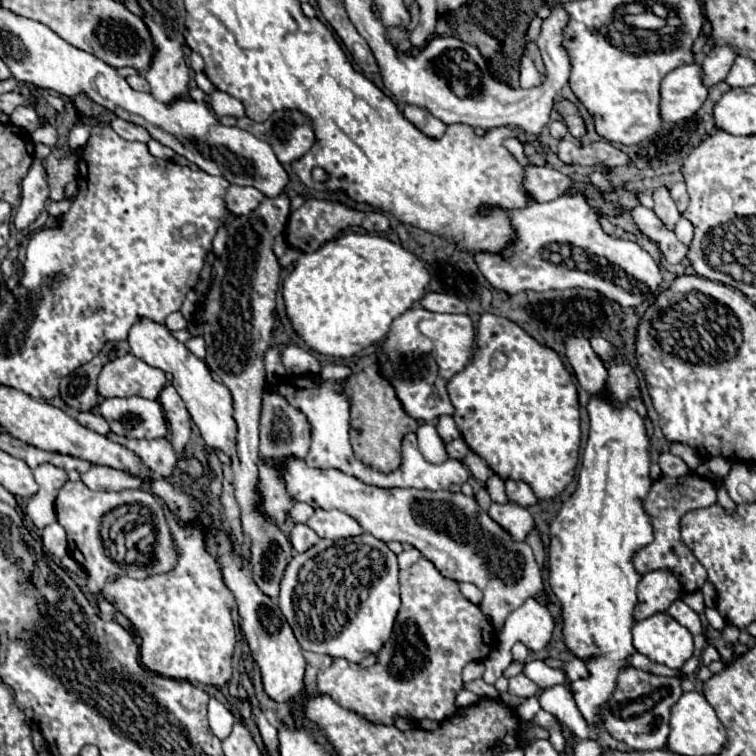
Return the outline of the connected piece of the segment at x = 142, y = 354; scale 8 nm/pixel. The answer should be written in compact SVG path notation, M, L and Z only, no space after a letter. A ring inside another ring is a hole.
M140 318L130 328L128 342L130 342L130 350L134 356L138 356L140 360L144 360L146 364L150 364L154 368L160 368L160 370L172 374L172 386L178 390L180 398L184 400L206 446L218 448L218 450L226 452L228 456L232 456L236 452L236 422L232 418L230 390L224 384L214 382L208 366L200 358L190 354L188 348L182 342L178 342L164 324L156 324L148 318Z

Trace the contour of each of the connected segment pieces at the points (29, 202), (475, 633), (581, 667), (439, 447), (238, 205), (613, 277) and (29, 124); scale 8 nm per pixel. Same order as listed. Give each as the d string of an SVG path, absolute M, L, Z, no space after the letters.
M34 160L26 178L22 180L22 198L20 206L16 208L12 216L12 228L16 232L26 230L32 222L40 218L44 212L44 204L48 200L48 184L46 184L46 172L40 160Z
M424 556L410 568L400 570L400 596L402 608L398 612L390 640L378 652L378 662L374 666L362 668L344 658L336 658L332 666L318 674L318 690L336 700L336 704L340 704L342 708L356 712L372 724L390 726L398 718L418 722L430 718L442 722L456 712L456 694L464 688L462 668L468 662L484 660L494 648L496 634L482 610L460 594L458 582L444 578Z
M577 658L568 663L558 662L558 660L546 660L546 662L548 662L550 666L556 666L556 668L564 669L567 672L569 683L588 676L586 665Z
M422 424L416 430L416 436L418 436L420 452L424 454L424 458L428 462L436 462L438 464L438 462L444 462L448 458L444 441L438 436L438 432L436 432L436 428L432 424Z
M230 186L228 192L226 192L226 208L236 214L236 216L242 216L242 214L248 214L252 212L254 208L258 208L258 204L264 200L266 196L252 188L252 186Z
M584 192L564 194L544 204L534 202L528 208L510 210L508 214L516 230L516 242L504 254L484 254L484 252L474 254L476 264L486 276L486 280L506 296L514 296L516 292L522 290L544 292L554 288L590 288L608 296L620 306L640 306L642 302L652 300L654 294L658 292L658 286L664 282L660 266L640 244L608 236L602 230L598 222L598 212L588 204Z
M16 108L12 114L10 114L10 120L14 126L18 128L24 128L26 132L34 132L40 124L46 122L46 118L36 110L36 108Z

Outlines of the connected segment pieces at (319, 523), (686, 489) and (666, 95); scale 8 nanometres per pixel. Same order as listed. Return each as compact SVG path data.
M316 508L314 516L306 524L320 538L330 538L330 540L360 536L364 532L364 528L360 528L360 524L356 520L352 520L352 516L348 516L346 512L340 512L340 510Z
M694 472L680 476L680 478L670 478L670 476L662 476L660 480L656 480L652 484L652 490L646 498L646 512L652 518L652 526L654 526L654 542L644 546L642 550L638 550L634 554L634 566L640 574L646 574L650 570L670 570L674 572L680 582L684 584L686 592L696 592L702 588L702 584L706 582L708 574L706 568L696 560L696 556L692 554L692 550L684 544L684 540L680 538L680 518L694 510L694 508L704 508L704 506L712 506L716 502L716 484L708 478L702 478Z
M692 62L666 74L660 88L660 114L666 122L686 120L698 112L708 96L702 66Z

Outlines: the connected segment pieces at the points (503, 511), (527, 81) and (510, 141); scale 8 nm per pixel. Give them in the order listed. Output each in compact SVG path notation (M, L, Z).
M492 502L488 508L488 514L504 528L512 534L514 540L524 540L526 534L534 528L534 520L530 516L530 512L514 502L506 502L506 504L496 504Z
M524 54L522 60L520 60L520 86L522 86L522 88L532 88L532 86L536 86L536 80L538 80L536 66L534 66L534 62Z
M507 138L504 140L504 146L508 148L515 160L522 166L530 164L524 153L523 145L515 138Z

